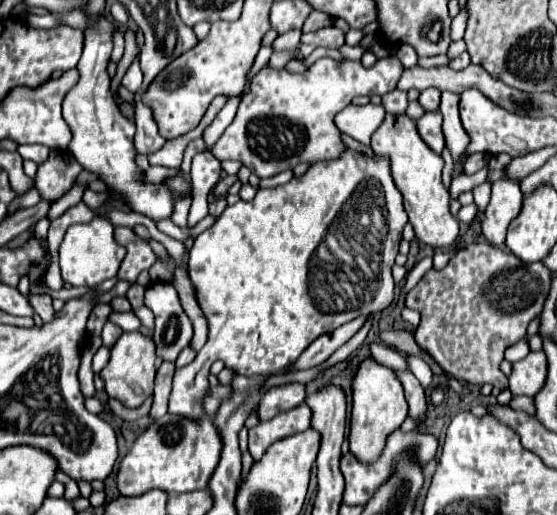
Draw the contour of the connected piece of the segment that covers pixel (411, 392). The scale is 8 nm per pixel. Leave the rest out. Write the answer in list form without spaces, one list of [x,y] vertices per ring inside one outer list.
[[[409,369],[407,371],[395,371],[395,375],[405,389],[405,397],[409,403],[409,417],[413,417],[413,419],[421,417],[421,419],[417,419],[417,423],[421,423],[425,417],[425,407],[427,407],[427,397],[425,397],[421,383],[415,379],[415,375]]]

